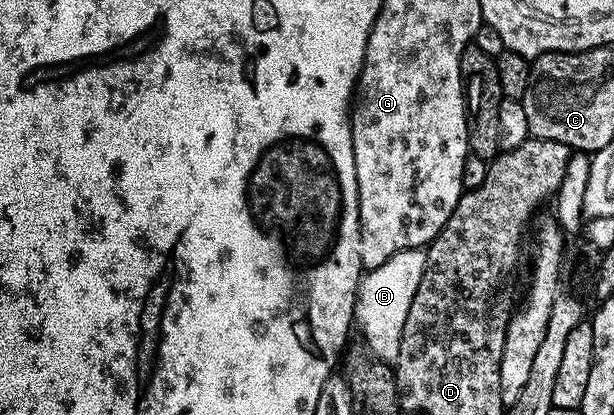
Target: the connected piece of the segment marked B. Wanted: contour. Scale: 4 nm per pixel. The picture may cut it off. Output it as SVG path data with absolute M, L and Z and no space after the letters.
M407 249L398 251L382 267L367 270L360 278L360 288L356 291L355 324L360 325L363 344L380 361L394 363L398 359L398 347L402 343L402 327L406 327L406 311L410 311L410 303L414 303L414 291L418 291L418 283L422 283L422 275L426 267L427 252L424 249Z

